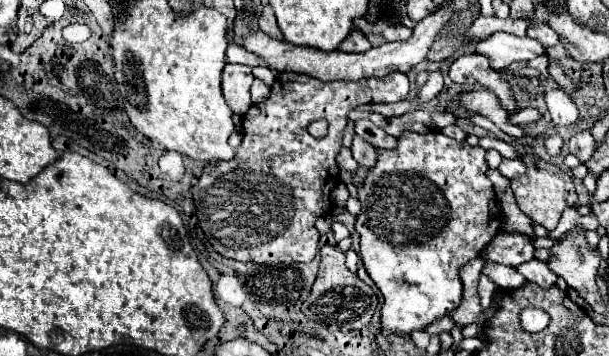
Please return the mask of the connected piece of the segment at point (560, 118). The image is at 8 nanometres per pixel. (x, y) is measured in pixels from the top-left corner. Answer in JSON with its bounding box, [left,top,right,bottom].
[545,89,579,125]

